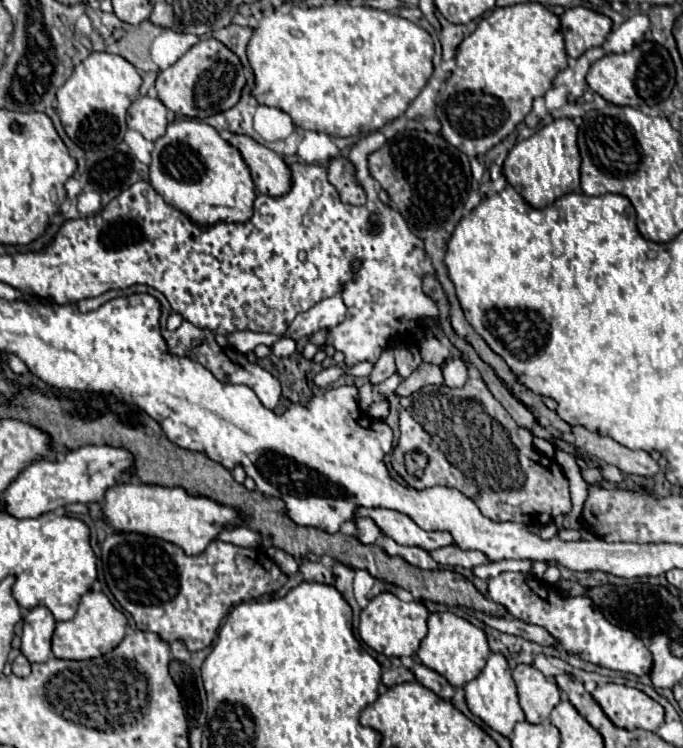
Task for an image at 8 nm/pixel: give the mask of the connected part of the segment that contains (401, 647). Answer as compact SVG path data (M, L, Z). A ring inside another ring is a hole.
M382 592L370 600L370 604L360 612L360 638L384 656L412 656L418 652L420 642L426 636L428 610L422 602L402 602L390 592Z

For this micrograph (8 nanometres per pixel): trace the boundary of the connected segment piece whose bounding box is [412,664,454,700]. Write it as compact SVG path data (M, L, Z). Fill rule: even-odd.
M416 664L414 668L412 668L412 674L416 676L416 680L422 684L422 686L426 686L428 690L432 690L434 694L438 694L440 698L452 698L452 694L454 694L454 688L448 684L448 680L444 678L444 676L440 676L438 672L434 672L434 670L430 670L430 668L426 668L424 664Z

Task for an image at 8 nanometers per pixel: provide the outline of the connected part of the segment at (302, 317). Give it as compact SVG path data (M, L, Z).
M342 294L326 298L322 302L318 302L316 306L312 306L310 310L298 314L294 318L294 322L288 326L286 336L292 340L302 340L302 338L310 338L312 334L324 330L324 328L334 328L344 320L346 314L346 306L342 300Z

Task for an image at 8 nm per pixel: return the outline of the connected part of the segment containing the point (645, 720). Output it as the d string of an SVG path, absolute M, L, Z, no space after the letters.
M602 684L592 692L592 698L598 702L598 706L604 710L604 714L618 728L626 728L626 730L642 728L642 730L654 732L664 722L664 708L636 688L628 688L628 686L620 686L620 684Z

